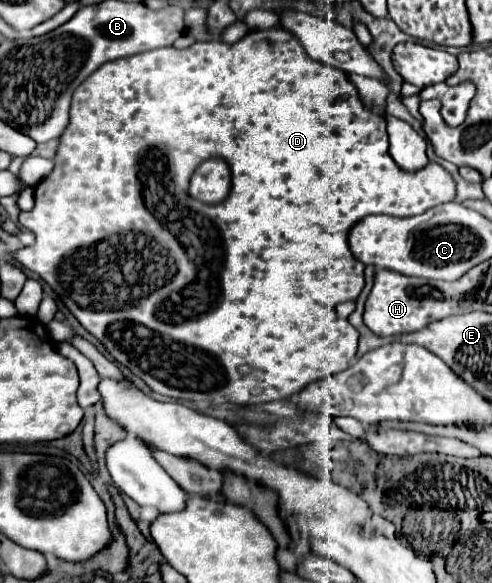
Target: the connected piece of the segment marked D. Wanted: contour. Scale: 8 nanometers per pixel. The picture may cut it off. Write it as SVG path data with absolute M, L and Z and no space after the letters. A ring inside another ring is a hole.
M274 26L268 30L252 30L236 44L194 42L184 50L170 46L142 52L138 56L106 62L90 74L72 96L70 122L60 136L54 170L34 188L36 206L30 212L20 212L20 224L36 234L36 244L32 248L18 250L16 260L28 270L40 274L40 278L50 284L78 322L92 336L96 336L122 366L142 378L150 390L176 400L206 400L212 404L230 402L240 406L262 404L292 396L316 380L346 370L348 362L356 354L358 332L348 320L336 318L334 310L340 302L356 300L364 286L364 264L358 262L348 250L348 230L368 214L388 214L400 218L416 216L432 206L454 200L454 194L454 180L438 164L430 162L418 172L400 170L388 154L386 120L370 112L358 100L358 90L350 82L348 74L312 60L292 32L282 26ZM208 158L222 158L232 172L230 196L220 204L204 204L188 194L190 176L196 166ZM150 236L158 244L150 244ZM240 364L252 364L254 374L242 376L236 370Z

